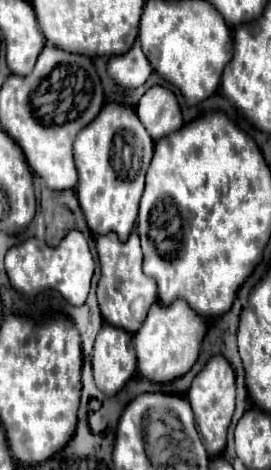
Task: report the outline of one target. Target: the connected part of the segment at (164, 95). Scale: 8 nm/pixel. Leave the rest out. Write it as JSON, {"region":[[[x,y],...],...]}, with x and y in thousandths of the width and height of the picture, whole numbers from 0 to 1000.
{"region":[[[568,181],[524,202],[502,223],[502,240],[568,300],[672,270],[672,236],[657,211],[627,189],[598,181]]]}

